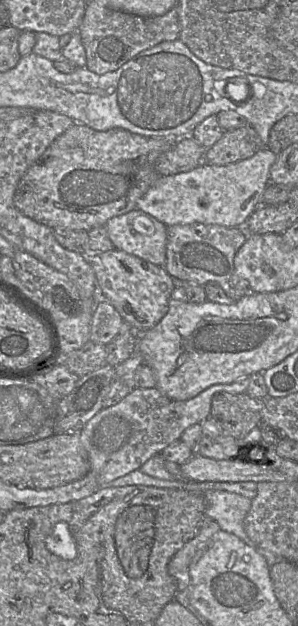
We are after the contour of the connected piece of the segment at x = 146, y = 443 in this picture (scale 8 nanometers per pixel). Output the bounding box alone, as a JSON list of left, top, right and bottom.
[80,377,248,487]

